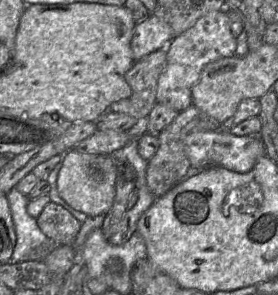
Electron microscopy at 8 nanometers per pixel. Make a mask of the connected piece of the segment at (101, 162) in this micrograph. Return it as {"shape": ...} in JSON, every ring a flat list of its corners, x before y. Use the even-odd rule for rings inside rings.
{"shape":[[69,150,64,154,63,166,58,175,58,193,72,208,89,217,106,215,114,202,117,174,117,164,110,155]]}

